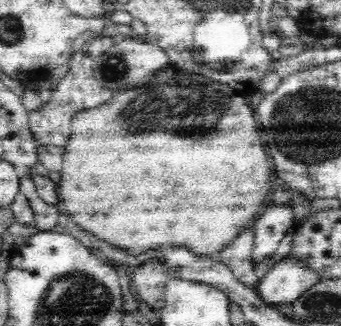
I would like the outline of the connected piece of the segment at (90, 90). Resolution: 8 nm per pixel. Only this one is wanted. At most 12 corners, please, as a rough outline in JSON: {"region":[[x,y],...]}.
{"region":[[82,47],[39,109],[28,113],[37,145],[67,147],[73,119],[113,91]]}

